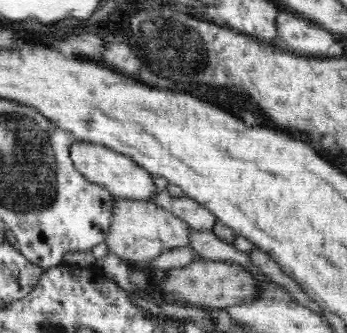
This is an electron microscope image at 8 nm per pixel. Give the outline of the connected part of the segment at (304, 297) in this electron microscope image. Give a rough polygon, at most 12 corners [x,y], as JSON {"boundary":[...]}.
{"boundary":[[264,250],[246,251],[262,274],[288,291],[302,306],[322,314],[321,307],[282,271]]}

